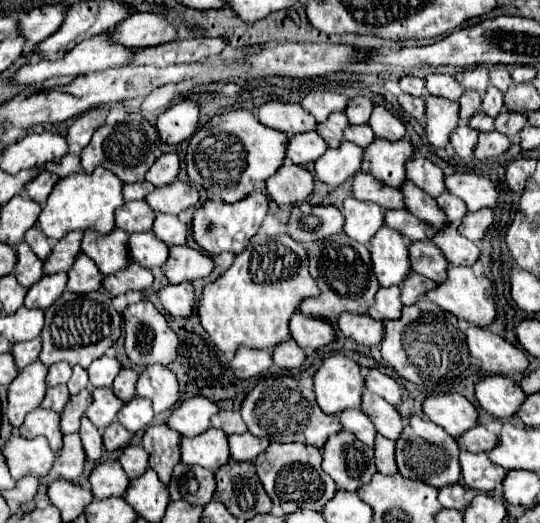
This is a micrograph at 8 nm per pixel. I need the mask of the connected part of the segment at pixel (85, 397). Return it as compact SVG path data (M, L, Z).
M83 389L77 395L71 395L69 403L65 405L65 409L61 413L61 431L63 433L77 433L79 431L79 421L85 415L85 409L89 403L91 403L91 393L87 389Z

